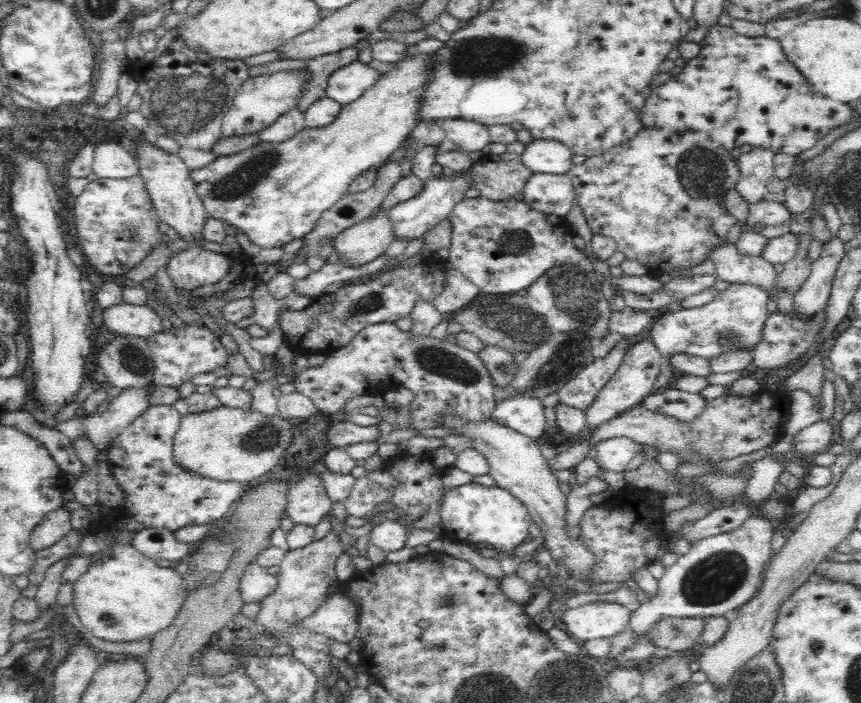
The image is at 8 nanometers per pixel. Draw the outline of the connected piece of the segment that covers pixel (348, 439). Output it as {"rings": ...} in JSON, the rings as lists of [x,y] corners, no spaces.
{"rings":[[[349,419],[334,422],[328,426],[325,435],[330,445],[342,448],[355,443],[376,441],[379,438],[376,425],[358,426]]]}

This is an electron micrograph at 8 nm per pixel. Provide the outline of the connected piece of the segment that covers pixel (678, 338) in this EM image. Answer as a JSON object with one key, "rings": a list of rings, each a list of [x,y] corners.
{"rings":[[[732,283],[726,290],[719,292],[713,302],[708,302],[705,306],[682,308],[682,310],[676,310],[676,312],[669,311],[663,313],[662,316],[654,322],[651,329],[649,329],[650,340],[652,340],[655,348],[661,353],[661,358],[664,360],[659,370],[657,381],[653,386],[653,392],[662,392],[662,390],[670,388],[672,382],[682,375],[674,371],[674,369],[668,365],[668,361],[666,361],[672,354],[676,354],[676,352],[702,356],[709,361],[728,351],[753,352],[753,348],[762,340],[765,322],[769,316],[766,298],[767,295],[763,288],[749,284]]]}

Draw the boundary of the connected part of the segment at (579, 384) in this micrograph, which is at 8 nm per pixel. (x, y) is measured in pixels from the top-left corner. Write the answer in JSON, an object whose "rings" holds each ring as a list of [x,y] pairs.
{"rings":[[[626,338],[618,341],[608,353],[603,353],[592,364],[585,366],[576,378],[572,378],[561,386],[560,390],[557,390],[559,402],[572,408],[587,409],[599,390],[612,378],[616,368],[620,366],[630,340]]]}

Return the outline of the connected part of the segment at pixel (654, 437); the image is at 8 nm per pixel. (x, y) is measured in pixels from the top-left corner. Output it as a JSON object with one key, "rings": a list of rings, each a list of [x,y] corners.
{"rings":[[[759,392],[743,397],[722,394],[707,400],[704,410],[689,423],[650,412],[639,405],[595,428],[591,434],[592,442],[598,444],[608,438],[624,436],[641,446],[647,445],[674,454],[693,449],[701,458],[709,458],[709,460],[730,459],[749,452],[760,452],[762,448],[774,444],[776,438],[784,432],[785,421],[788,420],[790,411],[788,408],[778,407],[775,393],[773,393],[774,404],[770,408],[760,407],[759,395]]]}

